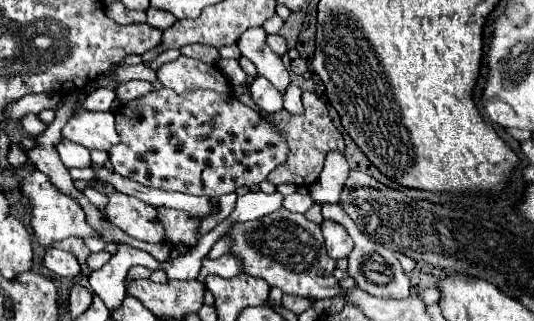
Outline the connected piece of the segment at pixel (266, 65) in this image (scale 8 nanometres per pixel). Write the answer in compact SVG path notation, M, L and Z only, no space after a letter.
M250 28L240 36L238 46L240 46L242 56L246 56L250 62L254 62L254 66L258 68L258 74L264 76L266 80L270 80L270 84L276 86L276 90L280 90L284 94L286 88L290 86L290 74L288 74L284 62L280 60L280 56L276 56L268 48L266 32L262 28Z

